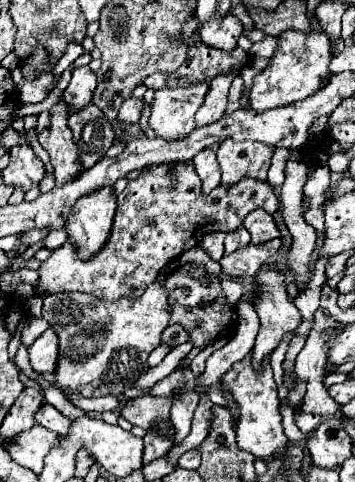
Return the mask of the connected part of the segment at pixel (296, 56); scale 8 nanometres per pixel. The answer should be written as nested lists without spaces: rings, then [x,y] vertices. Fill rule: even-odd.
[[[285,31],[279,37],[279,47],[271,57],[267,69],[255,77],[249,93],[249,105],[253,111],[263,113],[267,109],[283,107],[295,101],[303,101],[323,87],[323,77],[329,75],[331,45],[325,33],[313,31],[311,35],[301,35],[301,31]]]

